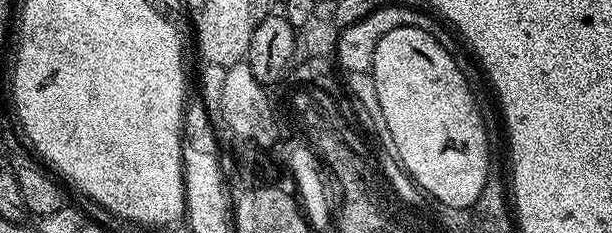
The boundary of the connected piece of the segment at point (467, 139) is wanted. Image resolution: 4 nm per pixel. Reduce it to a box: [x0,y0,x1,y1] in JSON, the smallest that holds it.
[371,26,491,209]

